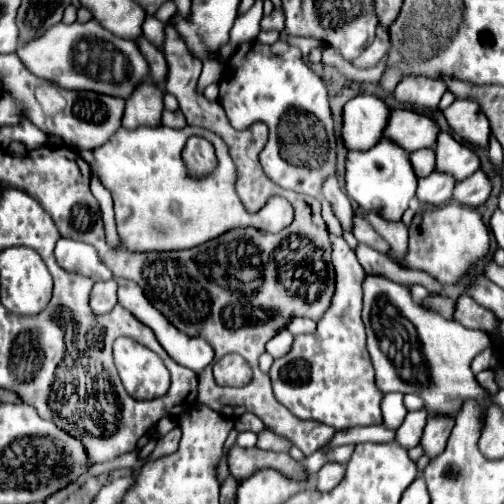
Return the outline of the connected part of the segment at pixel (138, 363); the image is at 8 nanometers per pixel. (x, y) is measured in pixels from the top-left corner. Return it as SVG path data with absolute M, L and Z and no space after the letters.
M118 338L114 342L114 362L128 394L136 400L152 400L168 392L170 372L158 354L136 340Z

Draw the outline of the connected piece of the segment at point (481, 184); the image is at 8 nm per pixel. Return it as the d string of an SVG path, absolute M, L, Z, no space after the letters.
M476 170L472 176L468 176L468 180L456 184L454 200L458 200L464 206L476 208L488 200L490 190L492 190L490 178L482 170Z

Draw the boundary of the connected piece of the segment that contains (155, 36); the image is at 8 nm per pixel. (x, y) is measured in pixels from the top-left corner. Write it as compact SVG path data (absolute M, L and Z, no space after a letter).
M146 16L144 20L144 36L146 40L150 40L154 46L162 46L164 42L164 22L160 22L154 16Z

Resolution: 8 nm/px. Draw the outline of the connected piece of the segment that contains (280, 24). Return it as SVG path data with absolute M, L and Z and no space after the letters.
M282 8L274 10L270 16L264 16L260 26L262 26L262 30L278 30L278 32L282 32L284 30L284 12L282 12Z

